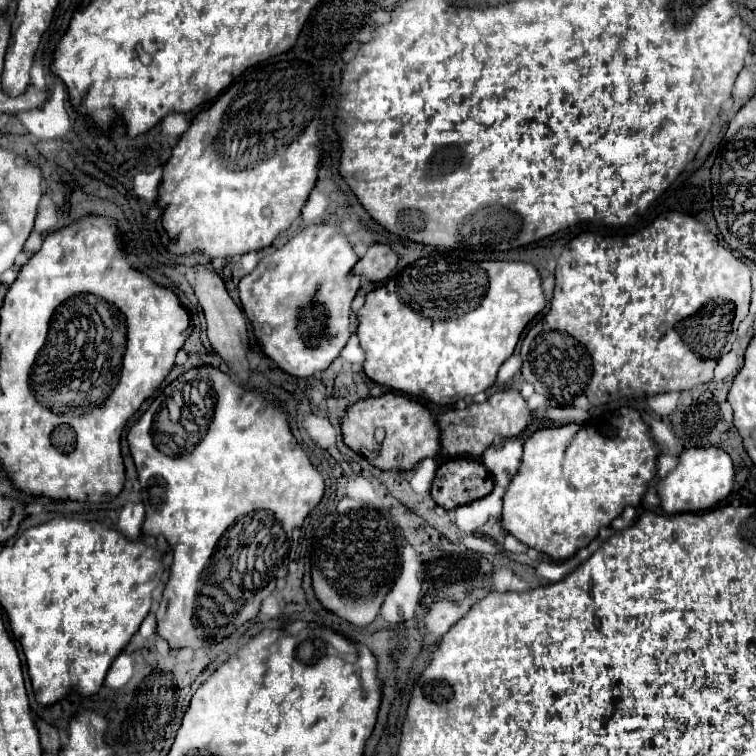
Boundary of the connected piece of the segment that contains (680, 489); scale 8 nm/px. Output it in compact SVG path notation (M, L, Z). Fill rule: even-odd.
M696 447L696 449L686 449L678 465L658 481L658 497L660 497L660 507L664 513L674 515L674 513L696 513L696 511L706 511L720 503L722 499L728 497L734 485L734 465L732 459L726 451L720 447Z

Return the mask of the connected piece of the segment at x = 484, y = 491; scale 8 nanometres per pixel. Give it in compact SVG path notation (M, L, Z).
M456 457L438 467L430 495L442 509L454 509L486 497L492 487L494 481L480 461Z

